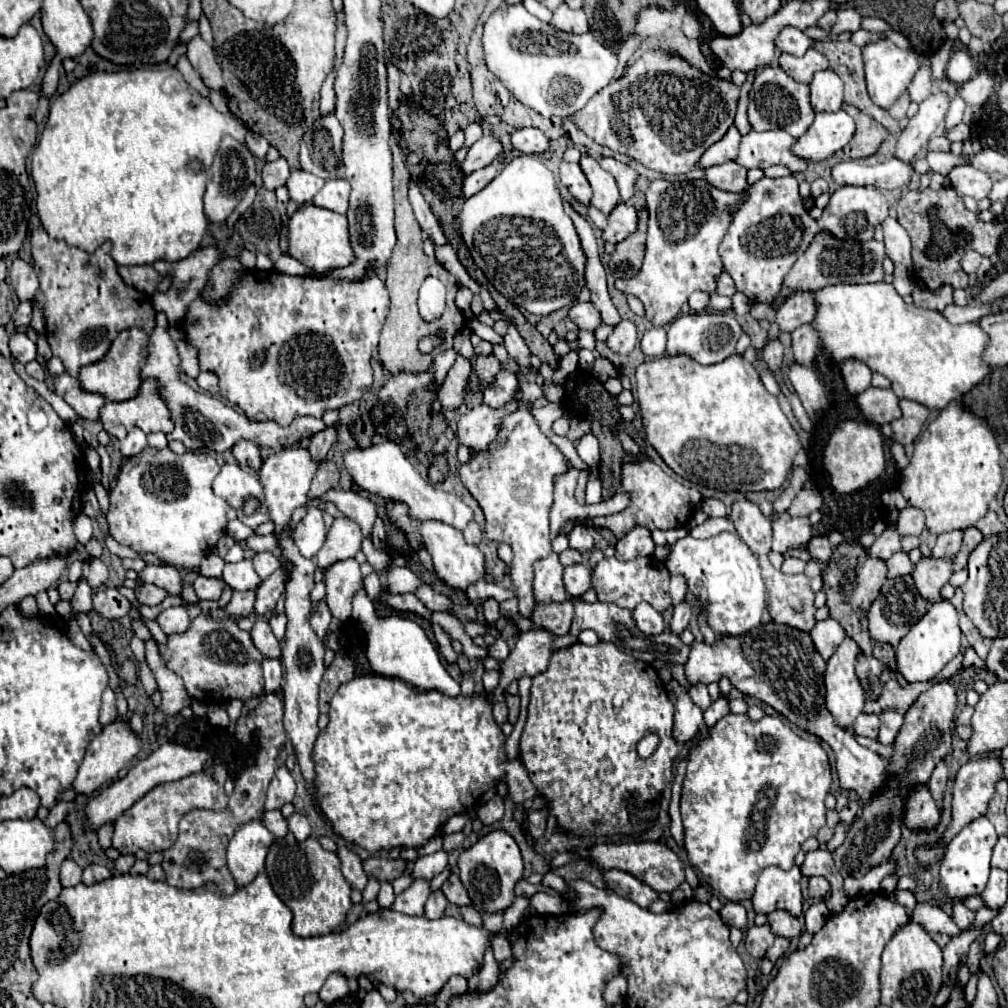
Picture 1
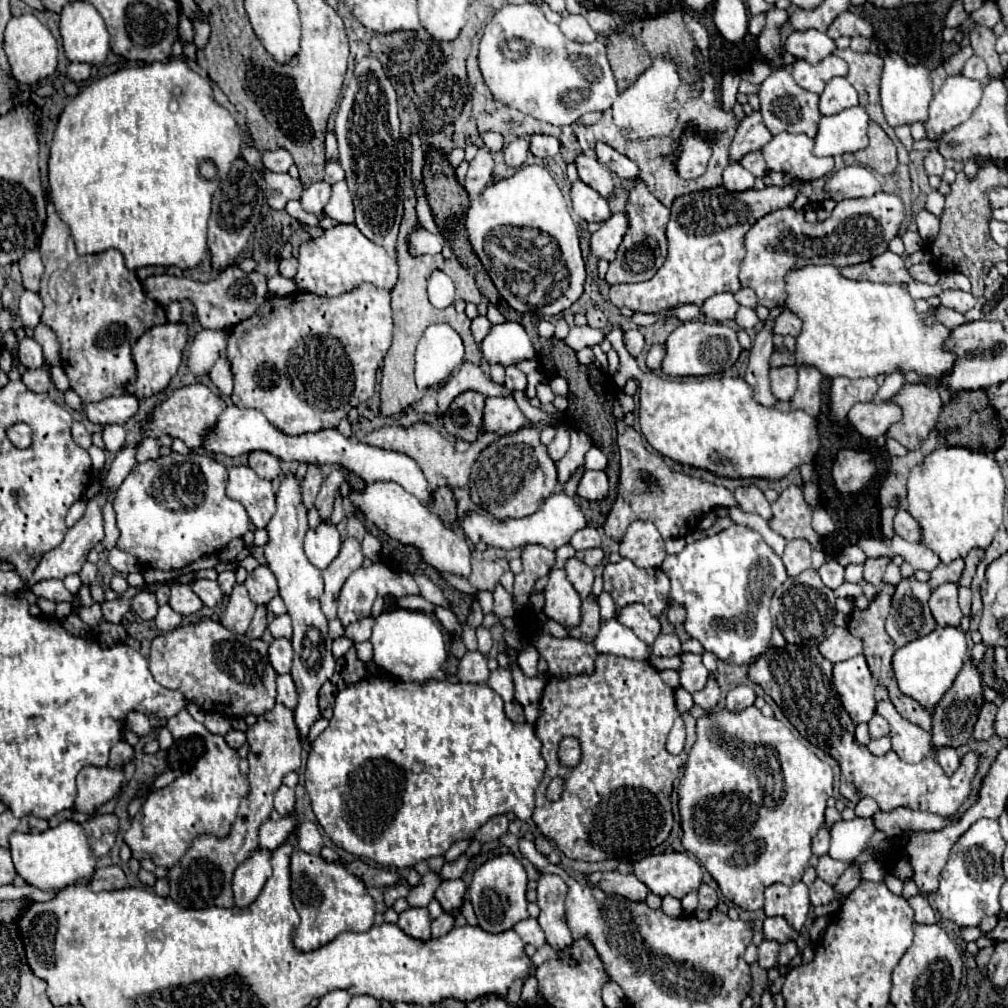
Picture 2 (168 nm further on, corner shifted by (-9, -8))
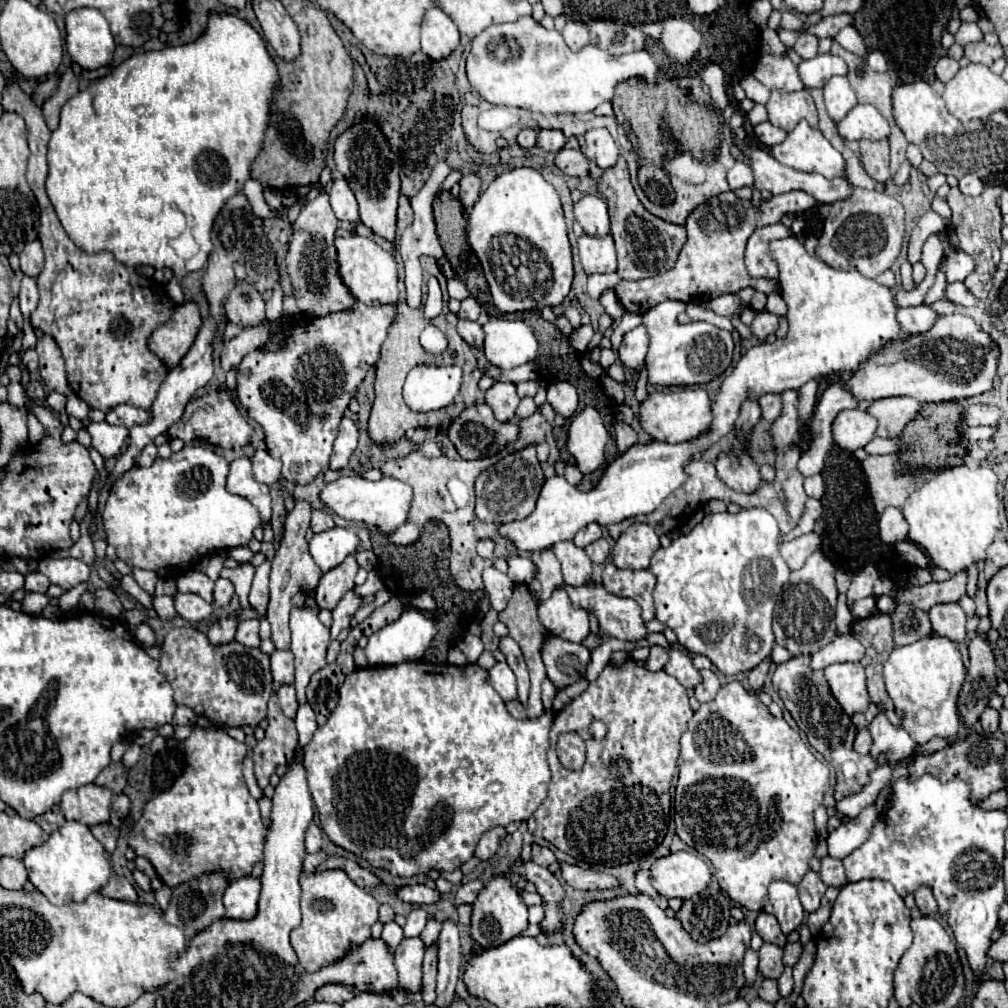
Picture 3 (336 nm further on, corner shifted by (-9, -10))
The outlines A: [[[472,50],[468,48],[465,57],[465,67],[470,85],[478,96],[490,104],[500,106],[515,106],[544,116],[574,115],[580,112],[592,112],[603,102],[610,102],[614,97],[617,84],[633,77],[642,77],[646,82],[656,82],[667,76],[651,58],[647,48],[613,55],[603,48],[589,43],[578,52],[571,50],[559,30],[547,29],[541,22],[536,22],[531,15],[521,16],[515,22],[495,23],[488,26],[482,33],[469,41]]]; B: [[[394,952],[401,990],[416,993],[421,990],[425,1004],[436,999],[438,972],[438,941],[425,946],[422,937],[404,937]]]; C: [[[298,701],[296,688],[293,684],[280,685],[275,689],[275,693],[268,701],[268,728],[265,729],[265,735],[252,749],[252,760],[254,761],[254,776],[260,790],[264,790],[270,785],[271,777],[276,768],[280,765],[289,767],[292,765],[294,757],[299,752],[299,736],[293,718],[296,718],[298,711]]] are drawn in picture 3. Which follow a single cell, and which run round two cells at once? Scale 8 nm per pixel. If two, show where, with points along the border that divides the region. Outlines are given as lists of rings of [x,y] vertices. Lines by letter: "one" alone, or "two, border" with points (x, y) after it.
A: one
B: two, border (427, 947), (424, 950), (422, 959), (421, 989)
C: two, border (274, 693), (281, 711), (292, 719)

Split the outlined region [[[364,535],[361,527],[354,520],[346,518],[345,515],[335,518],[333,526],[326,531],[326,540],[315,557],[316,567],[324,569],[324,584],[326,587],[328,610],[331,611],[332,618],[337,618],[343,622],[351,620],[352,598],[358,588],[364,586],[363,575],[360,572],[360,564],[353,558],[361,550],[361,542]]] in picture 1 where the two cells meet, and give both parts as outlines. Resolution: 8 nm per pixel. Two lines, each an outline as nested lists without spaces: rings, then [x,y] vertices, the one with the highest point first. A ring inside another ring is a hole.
[[[345,515],[339,518],[335,518],[333,526],[326,531],[326,540],[320,550],[317,551],[315,557],[316,567],[326,569],[334,562],[338,560],[345,560],[346,558],[353,558],[357,552],[361,550],[361,542],[363,541],[364,535],[361,527],[354,520],[346,518]]]
[[[346,558],[334,562],[324,569],[324,572],[327,592],[325,603],[331,611],[332,618],[343,622],[351,620],[353,595],[358,588],[364,586],[360,564],[355,558]]]

